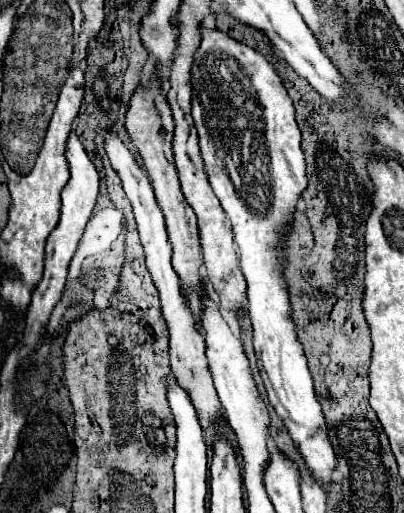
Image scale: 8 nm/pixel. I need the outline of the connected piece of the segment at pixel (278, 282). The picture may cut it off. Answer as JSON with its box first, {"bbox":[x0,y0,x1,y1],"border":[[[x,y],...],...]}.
{"bbox":[191,25,337,485],"border":[[[201,25],[201,43],[193,55],[191,87],[193,87],[191,117],[197,127],[203,165],[209,175],[213,193],[217,195],[217,199],[223,205],[223,211],[229,215],[233,223],[235,241],[241,249],[241,271],[247,281],[249,317],[253,323],[253,337],[255,337],[253,343],[255,343],[261,377],[269,395],[269,403],[273,405],[277,415],[283,419],[291,439],[299,445],[299,451],[307,467],[311,469],[313,479],[319,485],[333,485],[331,473],[337,467],[337,455],[329,441],[321,405],[313,391],[313,377],[307,369],[303,347],[297,341],[295,325],[289,319],[291,307],[289,307],[287,283],[279,271],[281,265],[277,261],[279,259],[277,245],[281,239],[281,227],[285,227],[287,221],[291,221],[295,203],[299,195],[303,193],[303,189],[307,187],[305,161],[303,161],[303,151],[299,147],[301,133],[295,123],[293,101],[289,99],[279,75],[275,73],[275,69],[267,63],[263,55],[235,41],[227,33],[219,29],[207,29],[205,25]]]}

